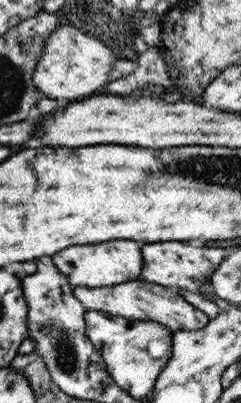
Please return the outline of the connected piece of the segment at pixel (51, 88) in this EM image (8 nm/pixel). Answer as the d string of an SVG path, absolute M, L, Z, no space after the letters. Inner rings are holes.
M58 24L45 37L40 58L36 61L32 71L32 84L36 86L38 92L50 98L62 98L62 96L66 100L86 98L94 90L106 84L108 72L114 63L112 52L106 46L102 46L98 40L84 36L76 28Z

